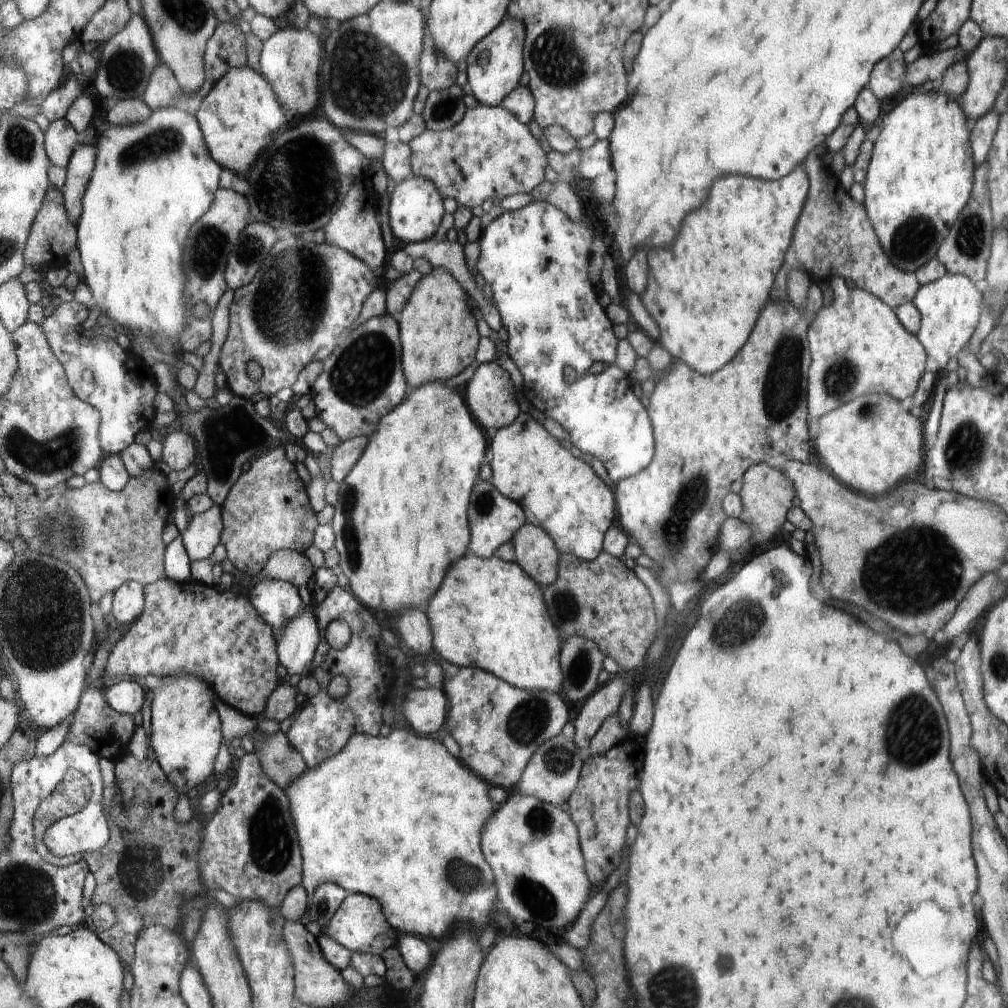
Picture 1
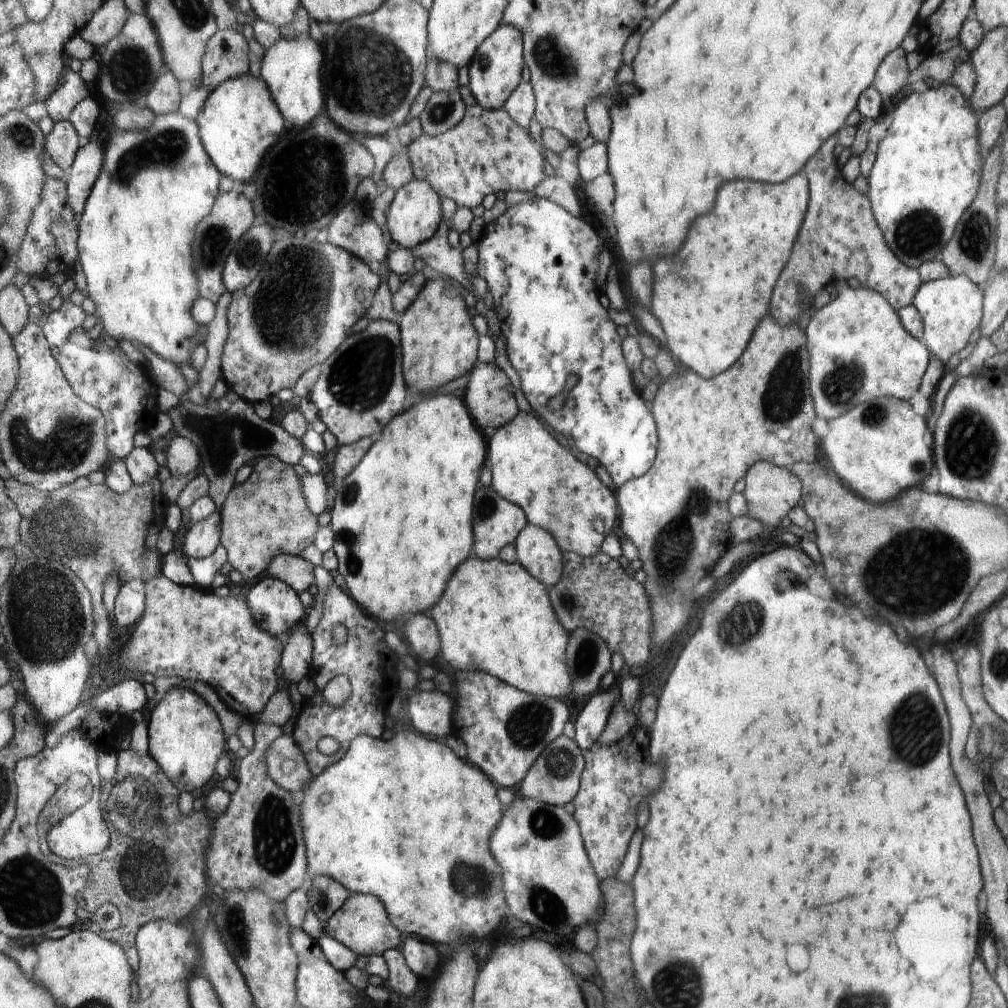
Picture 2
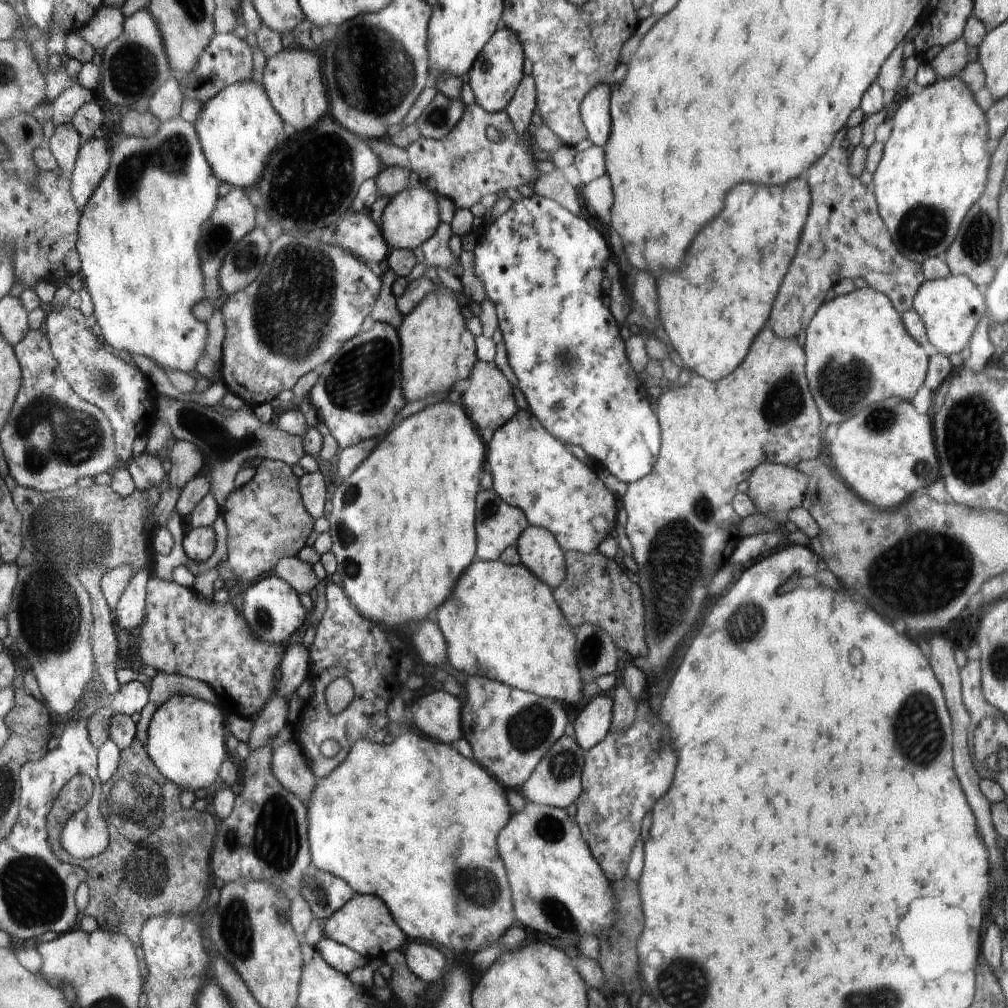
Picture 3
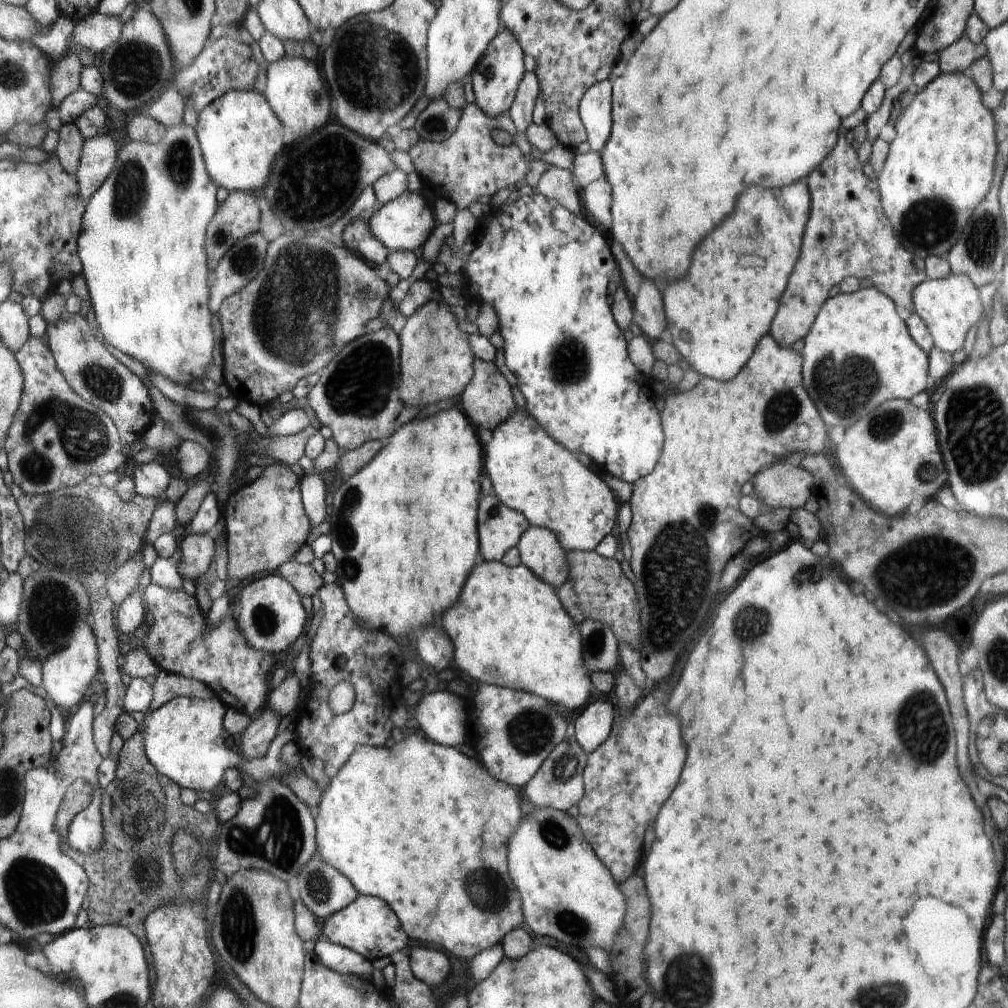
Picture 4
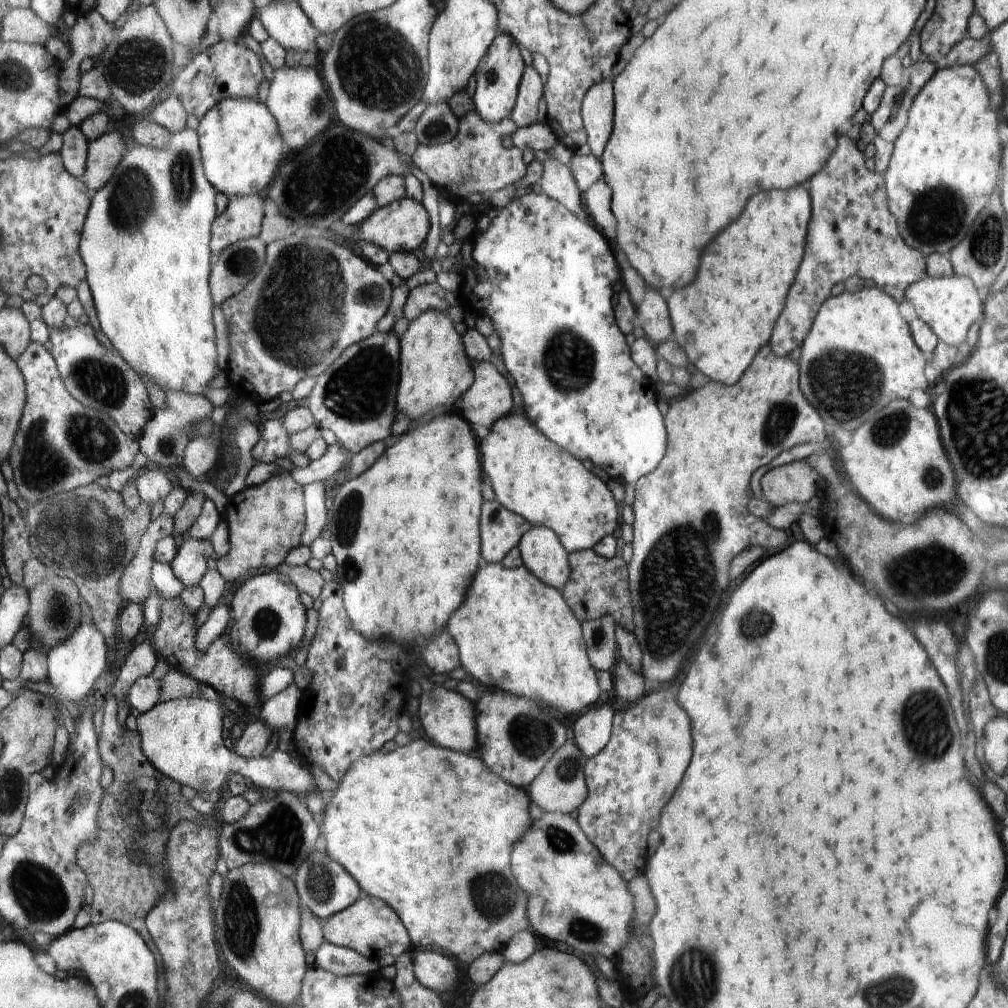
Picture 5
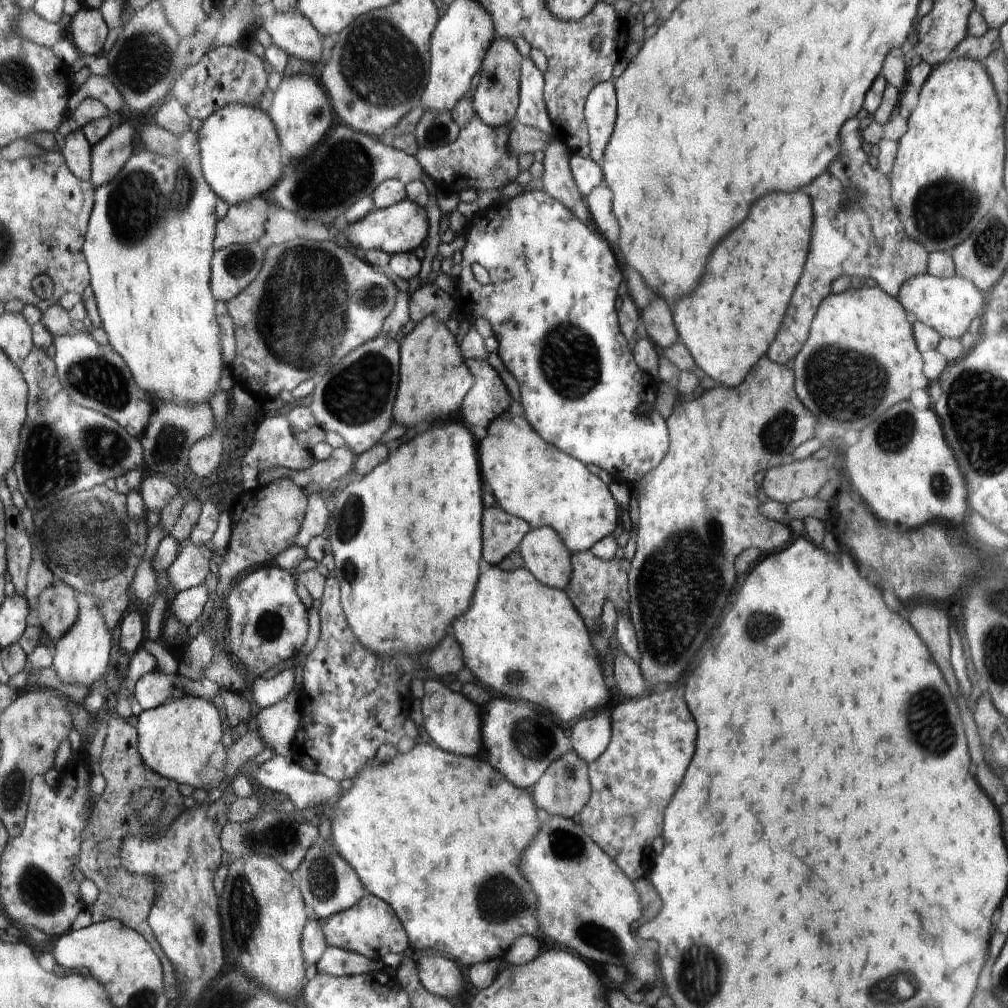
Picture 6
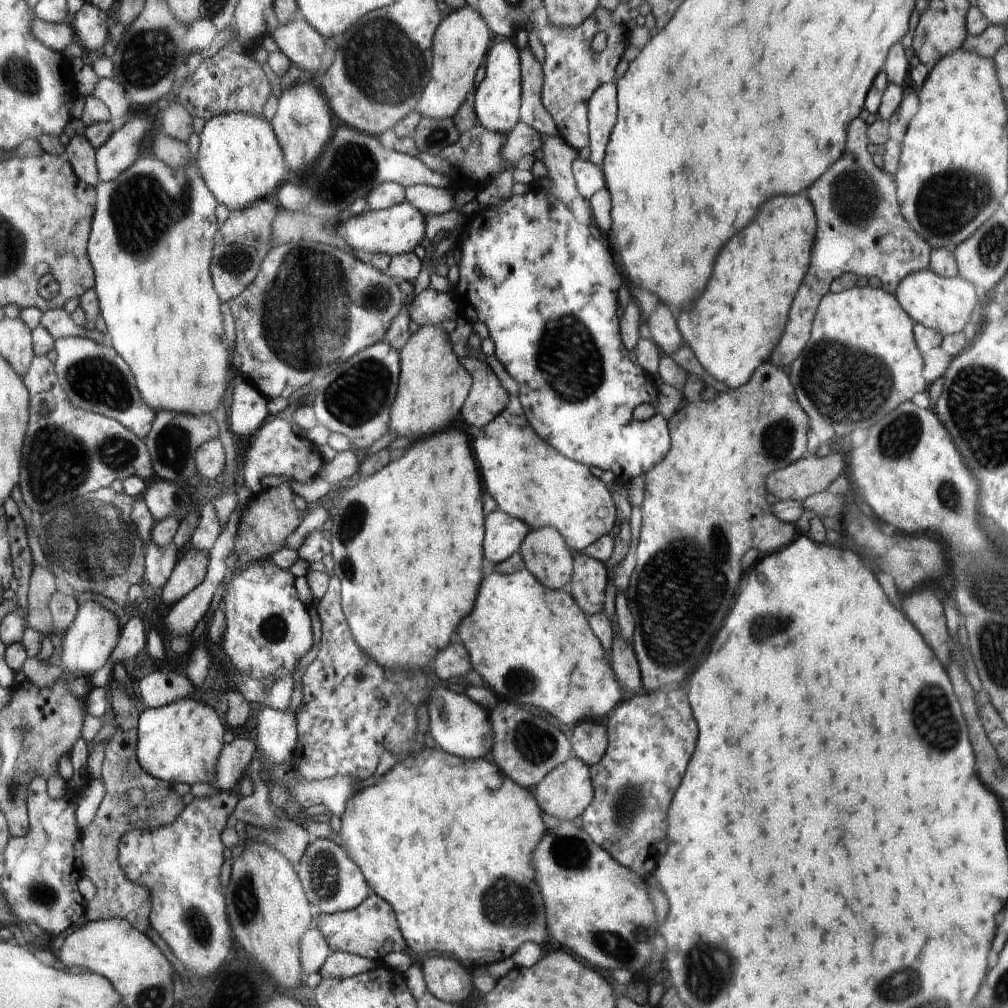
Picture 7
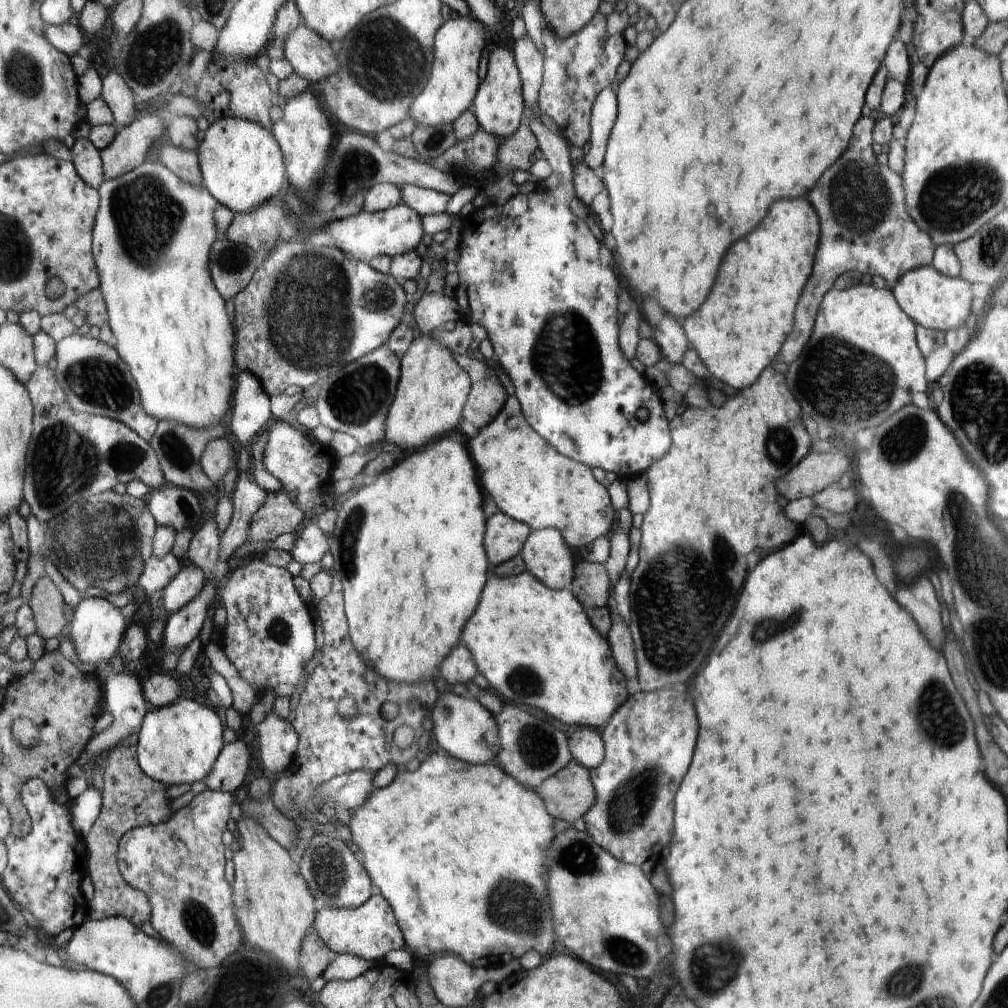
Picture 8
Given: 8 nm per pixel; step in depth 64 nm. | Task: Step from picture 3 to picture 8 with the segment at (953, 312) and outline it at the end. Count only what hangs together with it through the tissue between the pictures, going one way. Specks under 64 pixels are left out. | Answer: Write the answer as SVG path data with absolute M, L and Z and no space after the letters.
M932 265L912 269L903 278L892 287L898 306L915 322L916 325L923 326L927 329L941 330L945 334L949 330L958 329L966 322L966 318L970 316L970 308L972 308L972 290L967 280L960 277L949 277L940 274Z

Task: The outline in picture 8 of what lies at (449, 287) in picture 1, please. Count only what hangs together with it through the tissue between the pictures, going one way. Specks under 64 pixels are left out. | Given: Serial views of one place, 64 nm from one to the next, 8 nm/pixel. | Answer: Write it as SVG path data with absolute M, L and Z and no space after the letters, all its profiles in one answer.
M420 335L412 341L408 350L402 355L403 372L400 377L399 392L396 393L396 406L392 405L392 414L388 414L388 442L400 448L420 448L434 440L436 436L444 436L452 432L462 418L462 408L466 404L466 396L470 396L471 379L459 363L452 358L452 352L440 346L430 335Z

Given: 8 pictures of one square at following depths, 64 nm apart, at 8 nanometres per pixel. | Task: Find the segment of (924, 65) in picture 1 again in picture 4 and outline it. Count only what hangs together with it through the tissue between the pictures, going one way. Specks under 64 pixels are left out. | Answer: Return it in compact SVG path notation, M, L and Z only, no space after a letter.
M960 37L940 54L937 63L941 73L967 72L971 64L987 54L987 46L982 42L974 44L969 38Z

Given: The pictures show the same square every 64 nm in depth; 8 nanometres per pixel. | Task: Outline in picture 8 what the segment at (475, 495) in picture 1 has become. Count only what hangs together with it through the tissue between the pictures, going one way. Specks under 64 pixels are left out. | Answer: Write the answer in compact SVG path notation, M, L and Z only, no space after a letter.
M502 512L488 518L488 560L492 564L502 564L514 558L523 550L527 538L531 534L531 527L516 522Z

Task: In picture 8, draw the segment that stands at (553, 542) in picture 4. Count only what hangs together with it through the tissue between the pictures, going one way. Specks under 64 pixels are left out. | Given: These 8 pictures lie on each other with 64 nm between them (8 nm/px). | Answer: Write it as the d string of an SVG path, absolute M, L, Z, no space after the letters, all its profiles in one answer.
M559 530L531 531L521 555L527 570L549 588L560 590L575 580L572 550Z

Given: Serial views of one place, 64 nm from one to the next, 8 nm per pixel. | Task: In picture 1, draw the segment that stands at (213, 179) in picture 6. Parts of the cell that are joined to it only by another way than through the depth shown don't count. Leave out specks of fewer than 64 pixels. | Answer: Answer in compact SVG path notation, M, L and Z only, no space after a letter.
M248 66L233 68L218 81L204 100L197 117L215 159L225 169L235 172L236 176L250 170L258 152L268 146L280 130L288 130L288 112L279 105L271 83L262 72Z

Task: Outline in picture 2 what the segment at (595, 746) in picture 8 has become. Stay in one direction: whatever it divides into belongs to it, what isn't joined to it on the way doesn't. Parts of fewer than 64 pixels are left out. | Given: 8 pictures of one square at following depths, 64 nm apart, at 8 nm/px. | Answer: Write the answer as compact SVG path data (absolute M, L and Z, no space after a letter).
M613 687L604 693L591 695L574 724L574 738L582 750L590 749L592 745L598 743L618 700L619 690Z

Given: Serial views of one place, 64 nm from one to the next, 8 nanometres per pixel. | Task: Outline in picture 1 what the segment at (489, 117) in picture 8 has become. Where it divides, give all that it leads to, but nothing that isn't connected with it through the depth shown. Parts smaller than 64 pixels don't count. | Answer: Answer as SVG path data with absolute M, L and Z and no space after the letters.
M504 17L502 24L484 37L467 56L467 79L472 88L472 94L479 104L497 107L518 86L518 80L524 72L522 68L522 46L526 44L526 28L522 21L516 18Z

